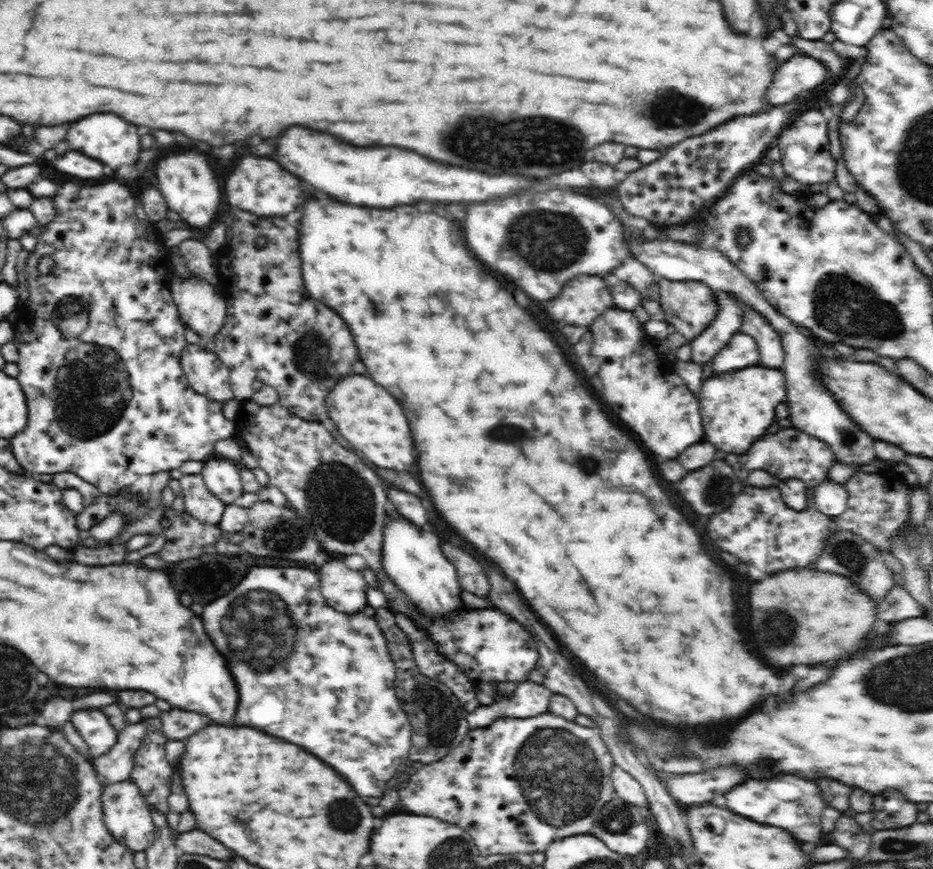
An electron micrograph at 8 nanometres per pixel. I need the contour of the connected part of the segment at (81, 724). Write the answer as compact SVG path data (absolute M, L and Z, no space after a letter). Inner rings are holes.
M78 710L70 716L69 721L84 739L94 759L107 754L115 746L115 728L108 715L102 714L100 710Z

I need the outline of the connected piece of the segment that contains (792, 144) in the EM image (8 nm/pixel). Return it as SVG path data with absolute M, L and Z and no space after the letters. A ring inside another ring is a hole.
M806 110L800 114L790 126L786 126L782 134L777 137L777 147L781 154L781 164L789 178L793 178L804 185L816 182L828 183L835 180L834 168L836 159L830 153L830 138L828 137L828 114Z

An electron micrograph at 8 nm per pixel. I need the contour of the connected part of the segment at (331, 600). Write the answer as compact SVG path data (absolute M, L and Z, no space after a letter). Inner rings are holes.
M334 555L328 560L320 572L321 595L334 610L354 613L366 608L366 592L369 584L362 572L350 569L341 558Z

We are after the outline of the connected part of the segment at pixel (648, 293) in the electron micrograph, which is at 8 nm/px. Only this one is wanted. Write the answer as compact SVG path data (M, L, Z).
M628 256L618 268L611 272L621 282L632 285L644 298L650 298L660 302L658 292L658 278L650 270L646 269L635 256Z

